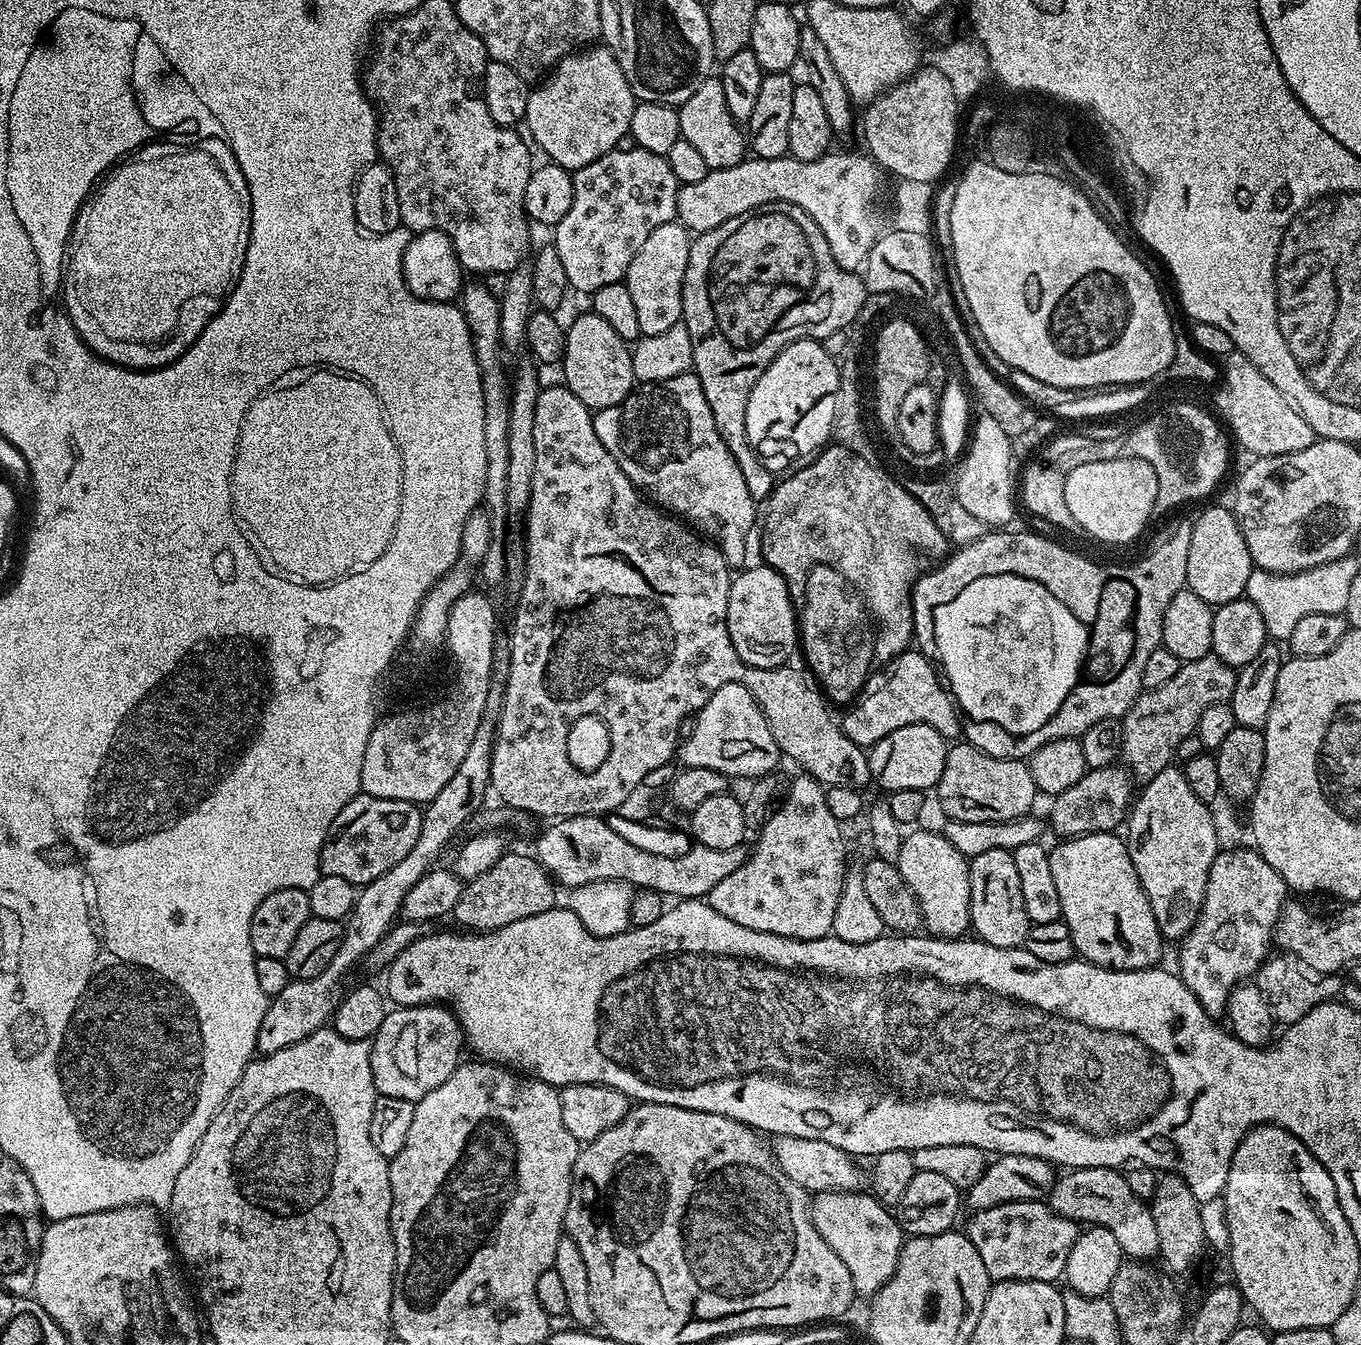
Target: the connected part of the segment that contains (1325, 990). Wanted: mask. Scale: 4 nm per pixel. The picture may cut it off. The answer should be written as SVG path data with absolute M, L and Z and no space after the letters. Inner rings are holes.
M1279 953L1270 956L1260 965L1254 980L1267 999L1273 1019L1287 1026L1294 1021L1300 1021L1306 1013L1318 1005L1335 999L1343 991L1344 978L1342 977L1341 973L1315 970L1314 966L1292 953Z

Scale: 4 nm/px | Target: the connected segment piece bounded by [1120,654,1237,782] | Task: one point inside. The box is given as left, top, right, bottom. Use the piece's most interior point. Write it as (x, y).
(1159, 719)

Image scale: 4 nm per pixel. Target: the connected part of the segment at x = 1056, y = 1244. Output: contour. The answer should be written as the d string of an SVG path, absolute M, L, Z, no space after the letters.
M1011 1200L981 1212L972 1212L969 1217L966 1235L974 1250L978 1250L978 1258L982 1258L989 1281L1033 1280L1051 1284L1063 1277L1066 1258L1070 1258L1070 1250L1078 1235L1077 1221L1058 1215L1044 1200Z

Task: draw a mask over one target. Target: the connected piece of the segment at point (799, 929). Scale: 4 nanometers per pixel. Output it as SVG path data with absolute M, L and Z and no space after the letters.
M800 774L788 785L788 796L780 804L780 808L763 828L759 829L756 849L749 851L746 862L722 878L718 886L709 892L706 903L718 914L730 918L730 922L738 922L738 926L746 926L750 930L778 934L795 940L820 940L829 935L834 926L834 910L838 910L838 898L842 898L844 885L844 836L840 833L841 821L830 814L830 806L826 806L825 789L807 774Z

